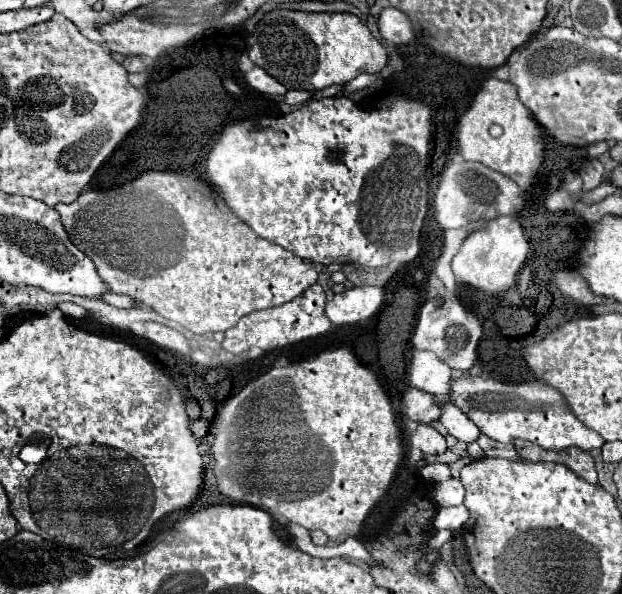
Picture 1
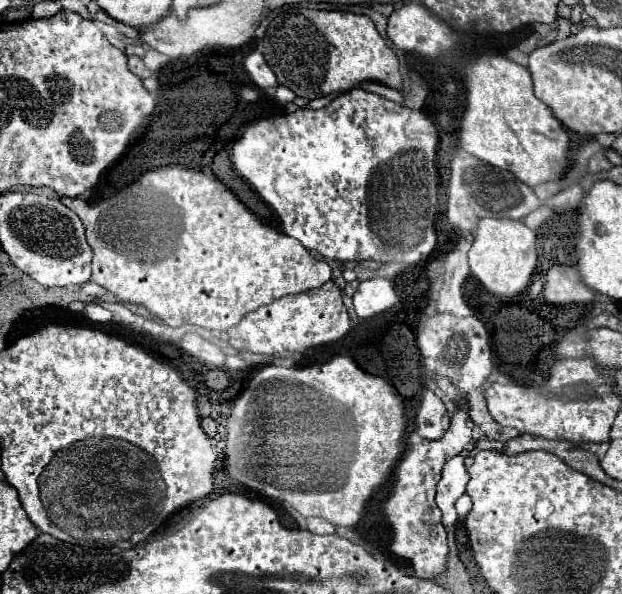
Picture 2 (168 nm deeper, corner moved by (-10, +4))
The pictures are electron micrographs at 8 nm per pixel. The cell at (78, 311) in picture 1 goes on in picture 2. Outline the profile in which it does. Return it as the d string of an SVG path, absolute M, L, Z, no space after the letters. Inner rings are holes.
M88 304L86 310L84 310L84 316L90 322L110 322L112 320L112 314L108 310L104 310L102 306L98 306L98 304Z

